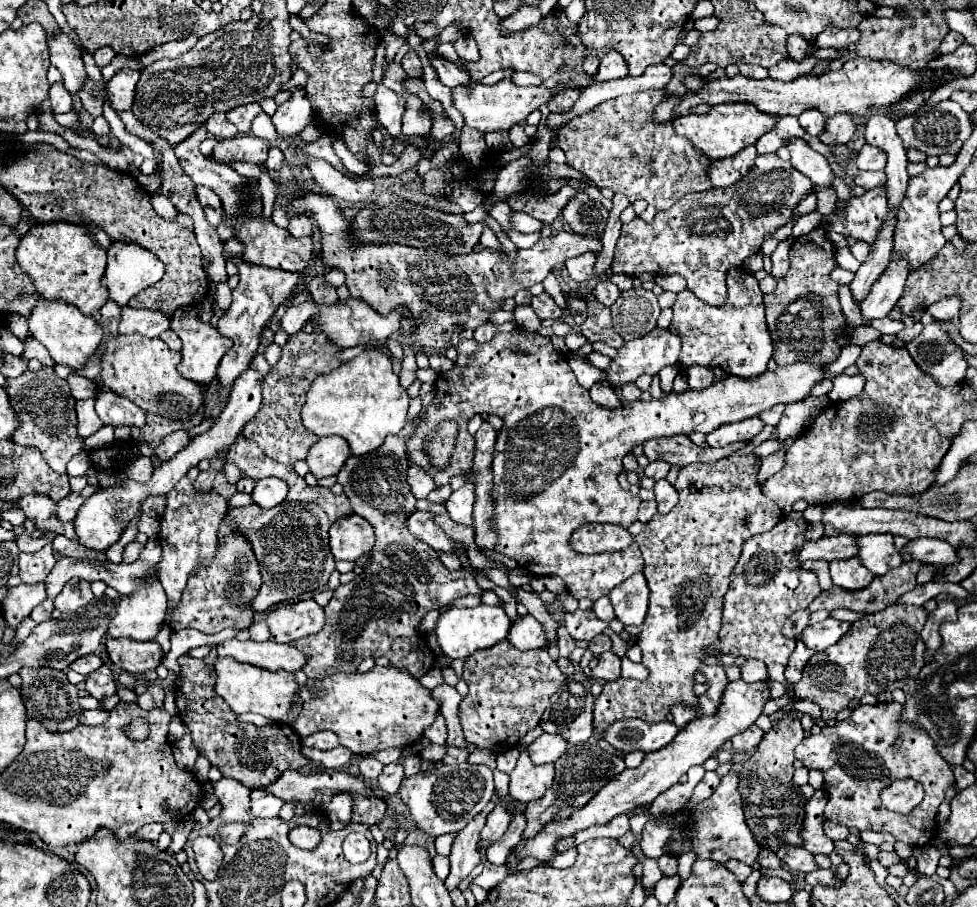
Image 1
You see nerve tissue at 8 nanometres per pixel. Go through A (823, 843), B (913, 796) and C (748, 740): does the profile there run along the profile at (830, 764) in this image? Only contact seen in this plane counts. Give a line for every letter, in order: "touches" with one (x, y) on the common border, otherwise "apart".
A: touches (826, 801)
B: touches (901, 779)
C: apart

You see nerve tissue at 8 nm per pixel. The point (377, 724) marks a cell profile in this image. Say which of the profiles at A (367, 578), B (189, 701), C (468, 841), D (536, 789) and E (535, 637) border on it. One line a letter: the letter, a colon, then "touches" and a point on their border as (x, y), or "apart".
A: touches (332, 674)
B: touches (297, 733)
C: apart
D: apart
E: apart

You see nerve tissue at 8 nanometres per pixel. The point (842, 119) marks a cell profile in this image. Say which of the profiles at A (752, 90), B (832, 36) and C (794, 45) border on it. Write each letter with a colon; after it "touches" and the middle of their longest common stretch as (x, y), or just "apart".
A: touches (843, 112)
B: apart
C: apart

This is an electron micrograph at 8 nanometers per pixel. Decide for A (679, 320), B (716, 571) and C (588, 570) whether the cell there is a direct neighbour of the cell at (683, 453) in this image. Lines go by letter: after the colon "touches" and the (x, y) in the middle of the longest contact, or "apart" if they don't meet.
A: apart
B: touches (709, 462)
C: touches (665, 436)

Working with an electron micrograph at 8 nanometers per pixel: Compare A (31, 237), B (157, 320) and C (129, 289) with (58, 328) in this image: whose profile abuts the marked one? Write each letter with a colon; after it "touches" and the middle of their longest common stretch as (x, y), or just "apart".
A: touches (68, 303)
B: apart
C: apart

